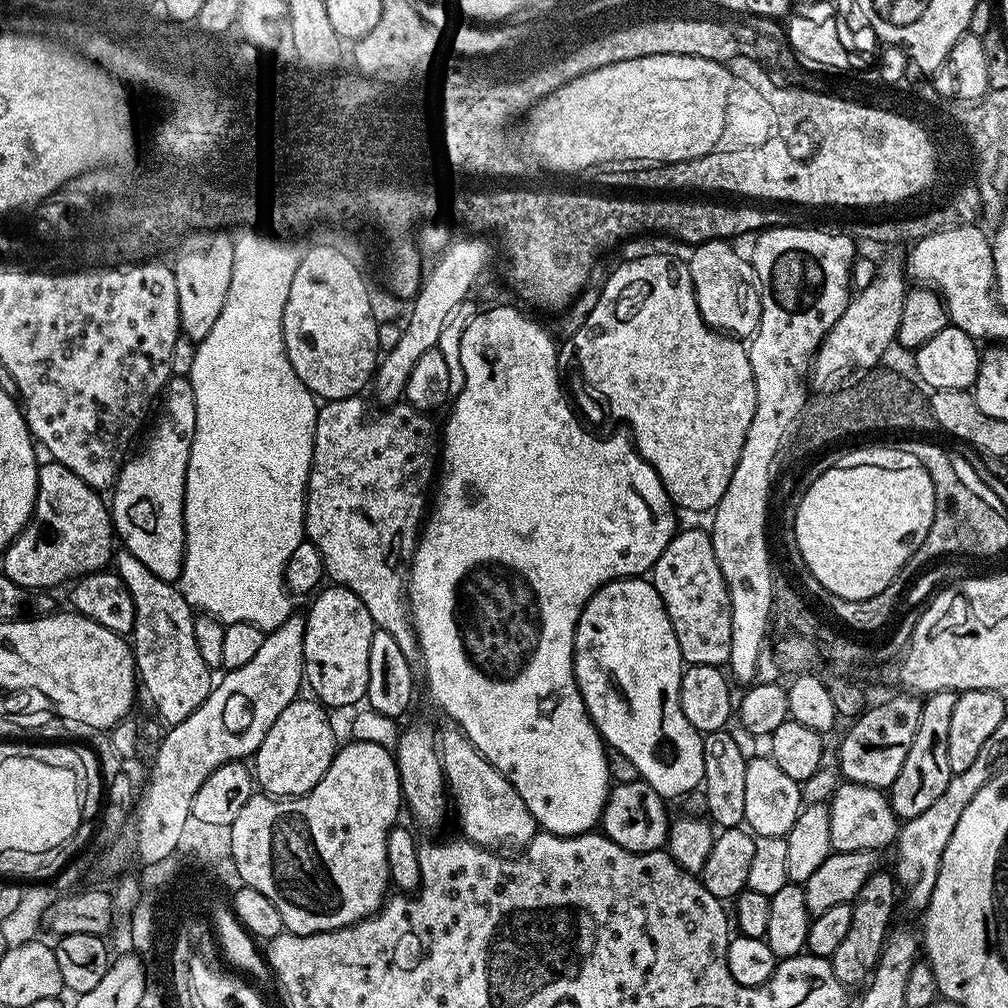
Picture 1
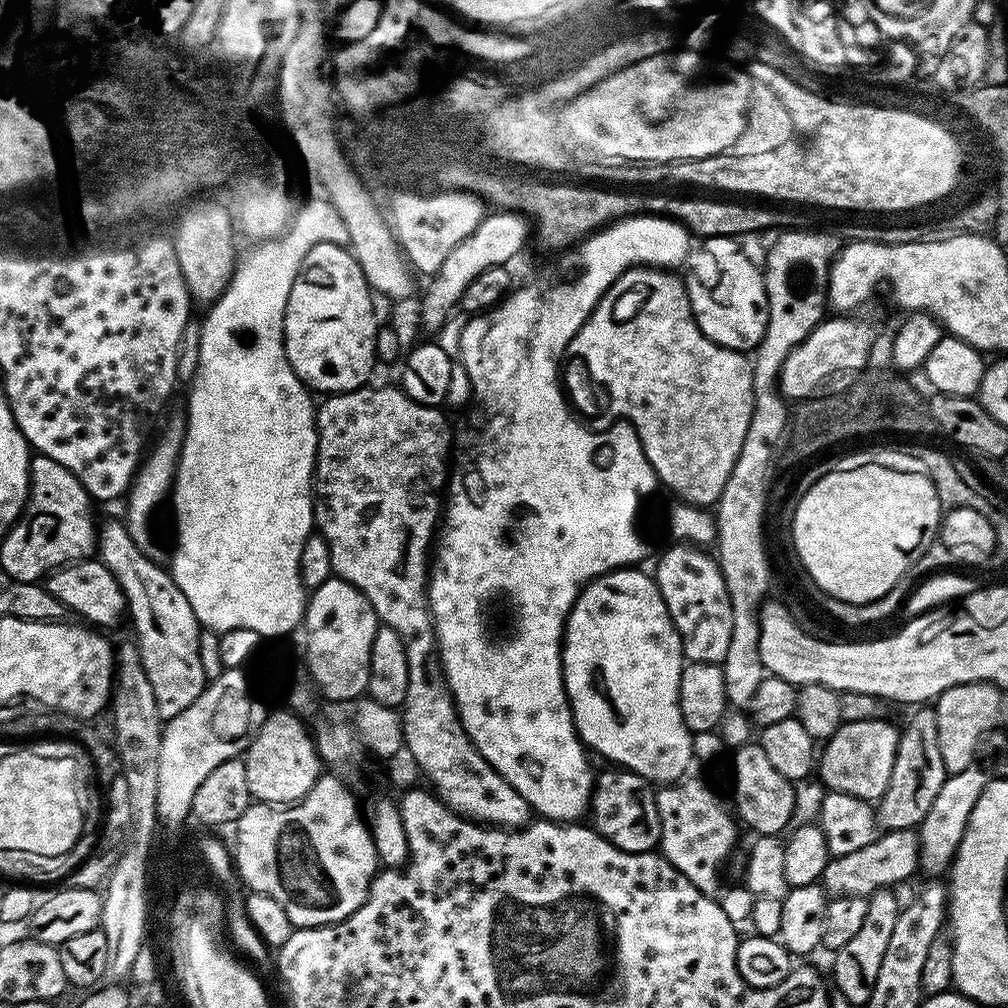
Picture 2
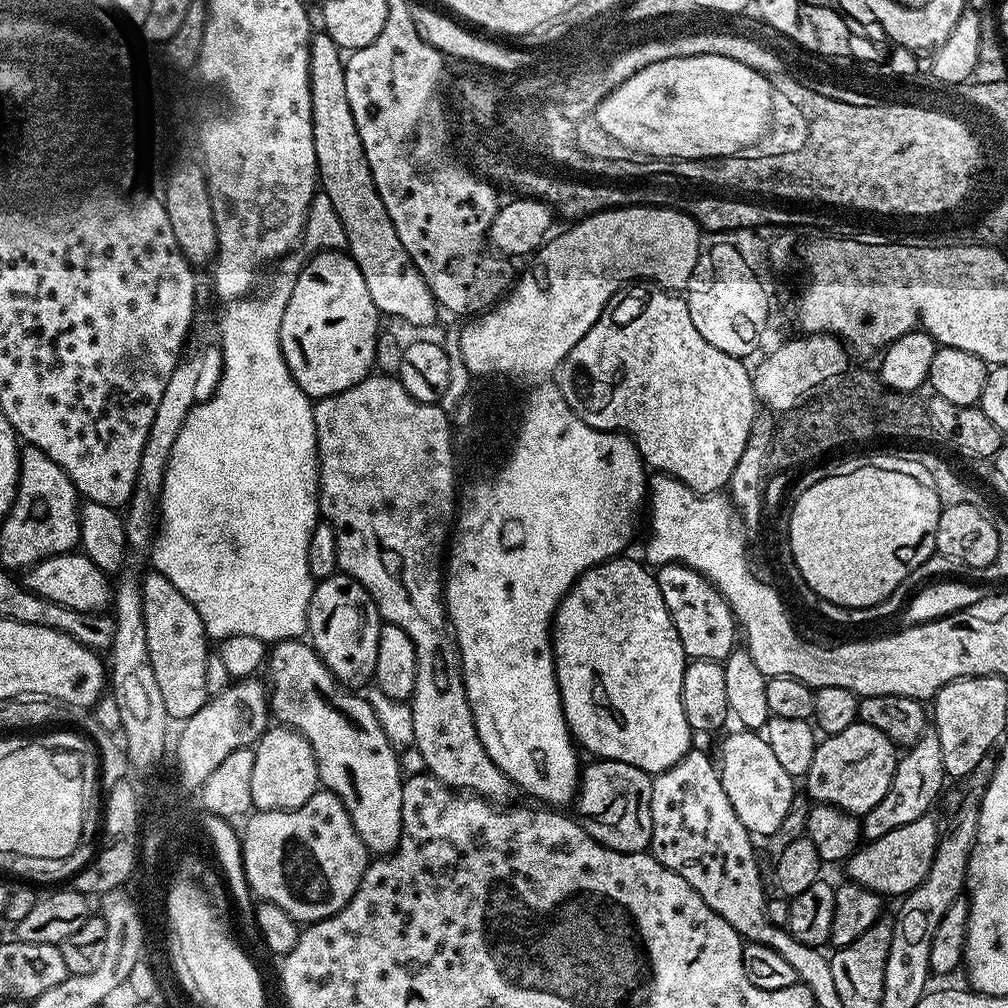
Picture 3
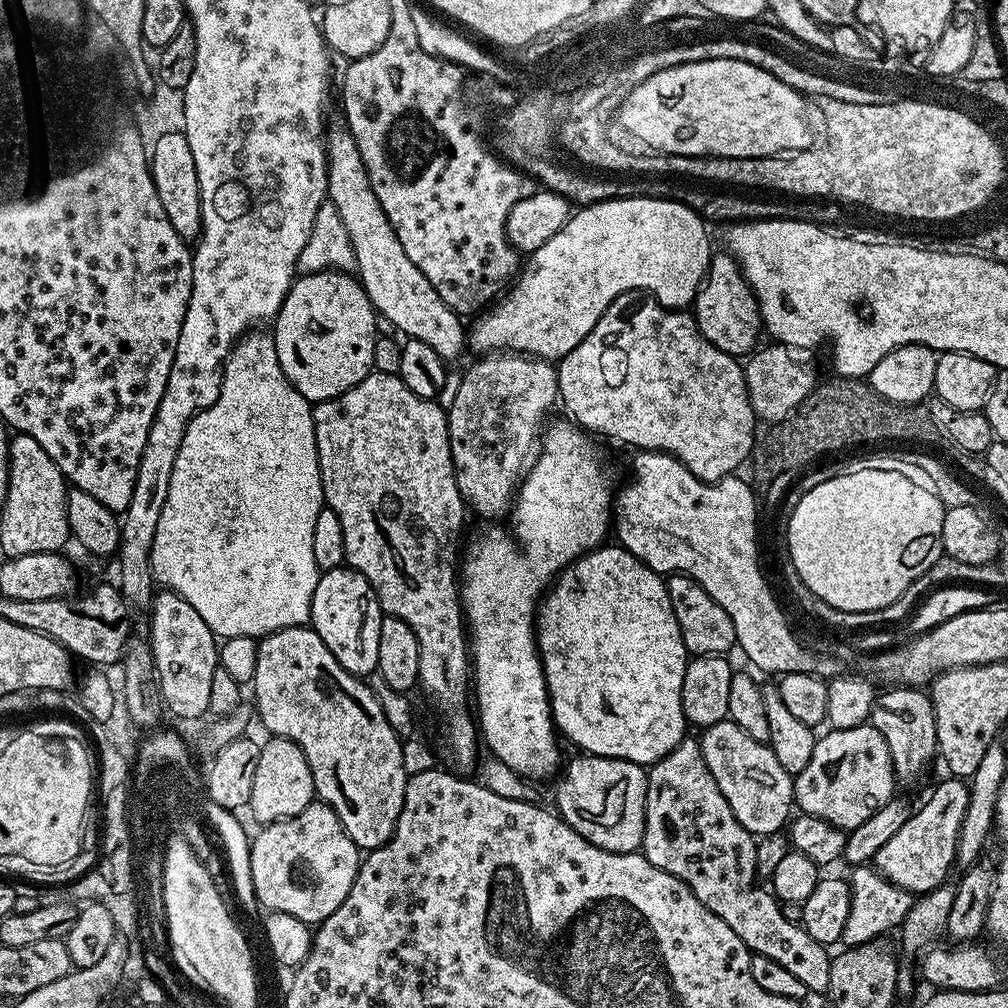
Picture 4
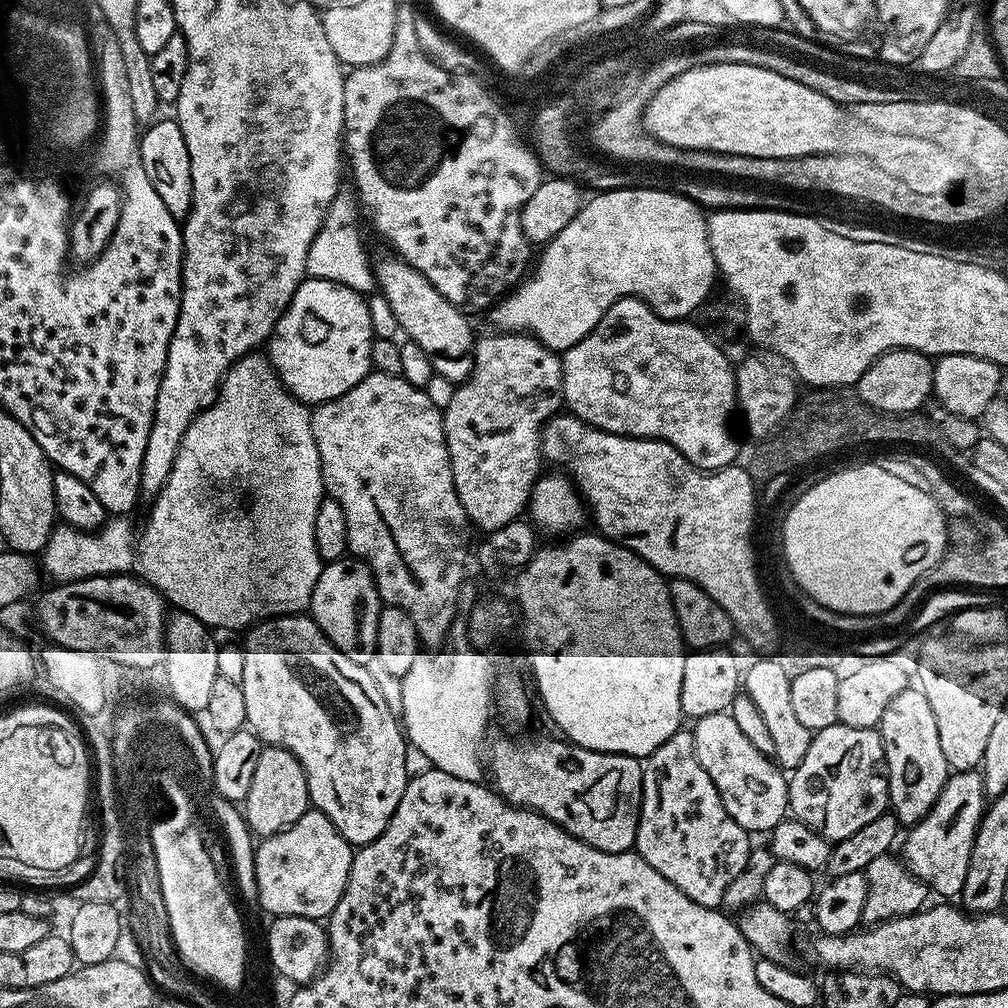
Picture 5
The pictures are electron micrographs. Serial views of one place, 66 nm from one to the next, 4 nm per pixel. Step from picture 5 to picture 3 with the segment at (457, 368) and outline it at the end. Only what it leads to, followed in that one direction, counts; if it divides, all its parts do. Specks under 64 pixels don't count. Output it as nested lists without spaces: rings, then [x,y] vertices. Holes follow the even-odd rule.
[[[326,44],[322,52],[314,50],[310,54],[310,98],[318,184],[342,222],[348,239],[347,251],[358,270],[362,270],[362,278],[366,278],[366,290],[374,298],[374,306],[385,317],[397,316],[416,328],[434,323],[438,313],[436,297],[410,254],[406,254],[406,246],[402,246],[394,222],[390,222],[390,214],[382,206],[366,162],[366,150],[362,150],[362,138],[358,138],[358,126],[354,126],[354,114],[350,114],[344,60],[335,45]]]

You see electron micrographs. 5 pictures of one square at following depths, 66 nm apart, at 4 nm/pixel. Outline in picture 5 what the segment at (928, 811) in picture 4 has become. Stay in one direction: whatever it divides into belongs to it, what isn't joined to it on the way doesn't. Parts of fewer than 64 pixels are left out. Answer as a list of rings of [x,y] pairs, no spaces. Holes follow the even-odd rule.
[[[979,771],[952,772],[942,794],[938,794],[934,806],[917,824],[907,829],[908,837],[904,840],[902,863],[935,895],[936,892],[940,895],[937,897],[959,897],[962,882],[966,882],[970,850],[974,846],[974,838],[985,807],[984,783]]]

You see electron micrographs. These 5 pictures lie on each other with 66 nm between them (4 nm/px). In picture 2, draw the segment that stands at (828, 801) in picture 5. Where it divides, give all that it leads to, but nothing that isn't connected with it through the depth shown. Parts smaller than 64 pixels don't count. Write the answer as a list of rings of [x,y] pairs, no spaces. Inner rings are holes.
[[[888,718],[883,720],[854,720],[840,725],[838,731],[823,745],[818,756],[818,780],[827,791],[854,794],[854,798],[862,798],[869,802],[879,801],[880,796],[886,790],[886,786],[890,786],[890,774],[894,774],[894,762],[902,739],[902,733],[891,724],[890,720]]]

